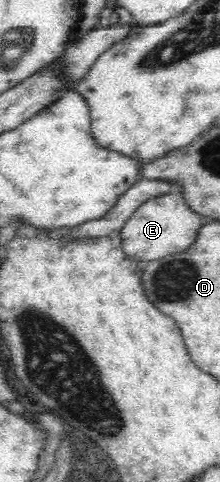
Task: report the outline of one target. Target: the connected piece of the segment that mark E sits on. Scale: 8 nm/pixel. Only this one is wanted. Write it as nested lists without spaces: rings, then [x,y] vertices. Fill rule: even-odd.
[[[181,190],[159,196],[143,203],[120,231],[122,249],[133,260],[148,261],[160,259],[173,253],[183,252],[197,238],[203,223],[203,216],[197,214],[185,201]]]

